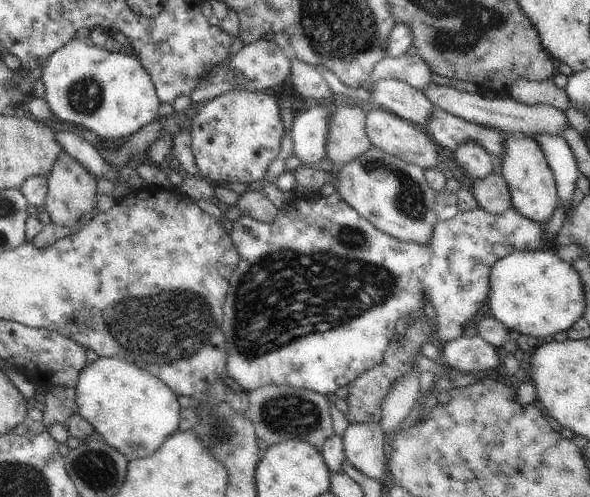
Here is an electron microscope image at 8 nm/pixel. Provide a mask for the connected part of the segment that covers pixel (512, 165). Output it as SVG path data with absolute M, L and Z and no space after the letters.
M506 135L504 153L499 159L502 165L501 175L509 185L513 207L532 221L548 223L553 218L552 213L561 203L554 173L544 157L544 151L534 141L534 137L525 135L525 137L516 139L516 137Z

